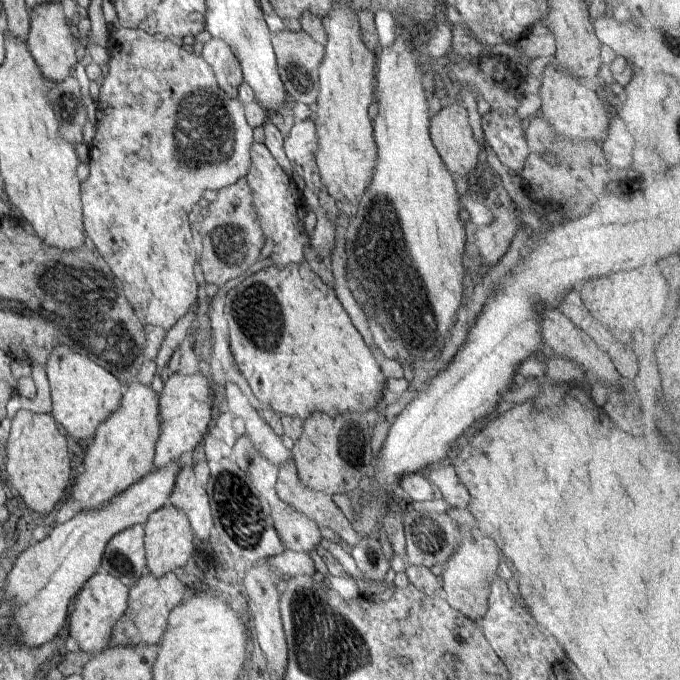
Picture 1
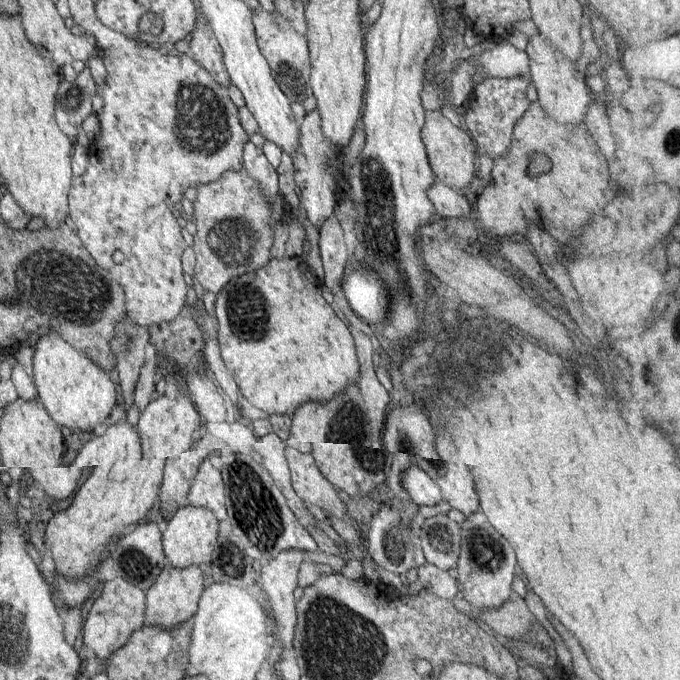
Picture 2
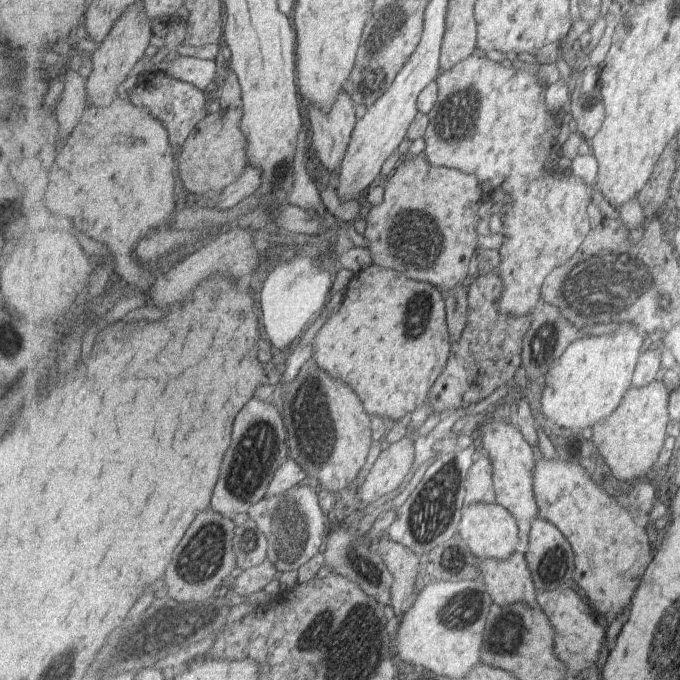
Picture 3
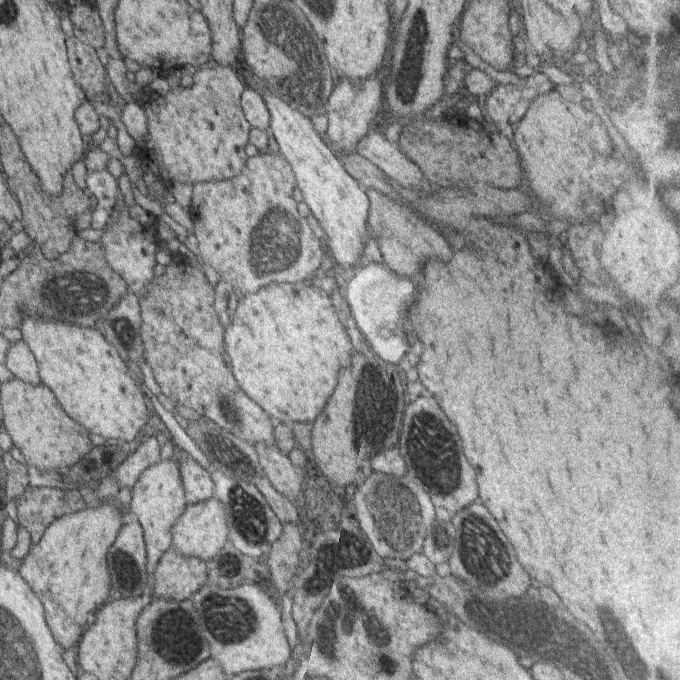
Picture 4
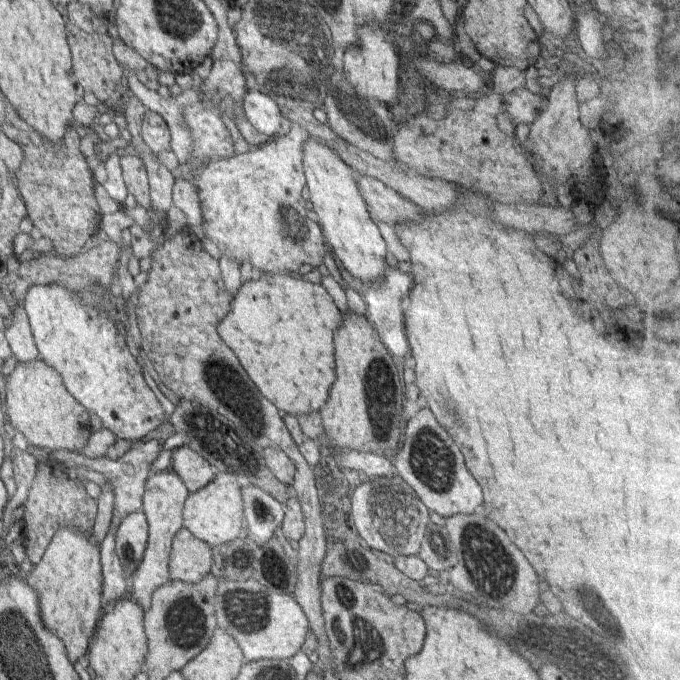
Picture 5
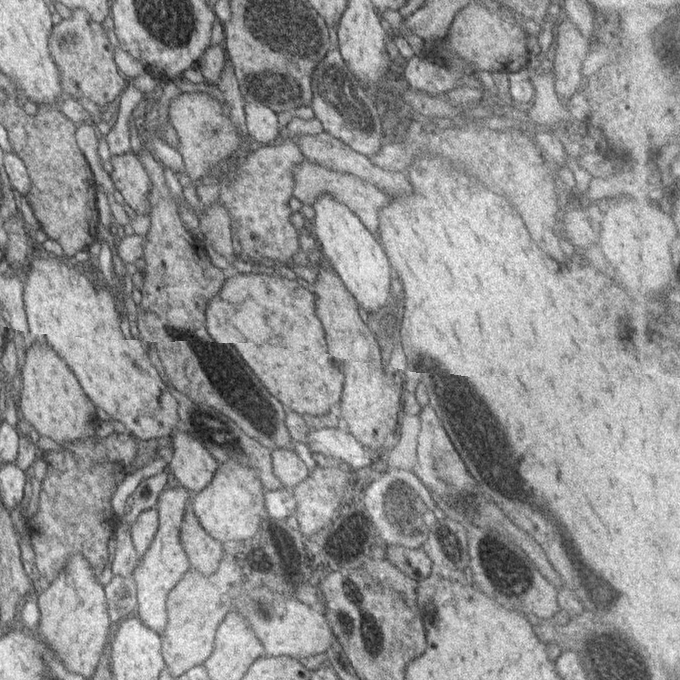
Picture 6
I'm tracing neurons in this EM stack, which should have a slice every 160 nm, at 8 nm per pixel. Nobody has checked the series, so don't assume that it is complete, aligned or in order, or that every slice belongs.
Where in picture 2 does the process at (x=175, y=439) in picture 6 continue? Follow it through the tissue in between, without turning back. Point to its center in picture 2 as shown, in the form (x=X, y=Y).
(x=207, y=491)

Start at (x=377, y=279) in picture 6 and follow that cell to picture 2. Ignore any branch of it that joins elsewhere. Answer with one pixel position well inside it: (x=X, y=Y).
(x=220, y=0)

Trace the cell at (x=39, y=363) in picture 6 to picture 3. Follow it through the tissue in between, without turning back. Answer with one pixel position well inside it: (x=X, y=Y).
(x=629, y=440)

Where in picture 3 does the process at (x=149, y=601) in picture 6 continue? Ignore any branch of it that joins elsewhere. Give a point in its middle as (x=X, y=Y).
(x=512, y=459)

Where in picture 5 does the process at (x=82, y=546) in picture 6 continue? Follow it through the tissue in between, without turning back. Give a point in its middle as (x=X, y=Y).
(x=56, y=500)

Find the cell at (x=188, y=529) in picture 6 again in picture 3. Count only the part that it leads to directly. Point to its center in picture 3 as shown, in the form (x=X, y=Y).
(x=508, y=582)

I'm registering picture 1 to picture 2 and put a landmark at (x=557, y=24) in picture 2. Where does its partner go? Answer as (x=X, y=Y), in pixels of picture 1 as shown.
(x=569, y=24)

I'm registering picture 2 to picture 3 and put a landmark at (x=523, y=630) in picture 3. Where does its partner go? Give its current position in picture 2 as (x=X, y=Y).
(x=168, y=630)

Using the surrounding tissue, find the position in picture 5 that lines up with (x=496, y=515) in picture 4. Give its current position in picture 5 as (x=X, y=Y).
(x=493, y=522)

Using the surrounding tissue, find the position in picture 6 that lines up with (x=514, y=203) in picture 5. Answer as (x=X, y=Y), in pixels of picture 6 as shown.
(x=506, y=202)

